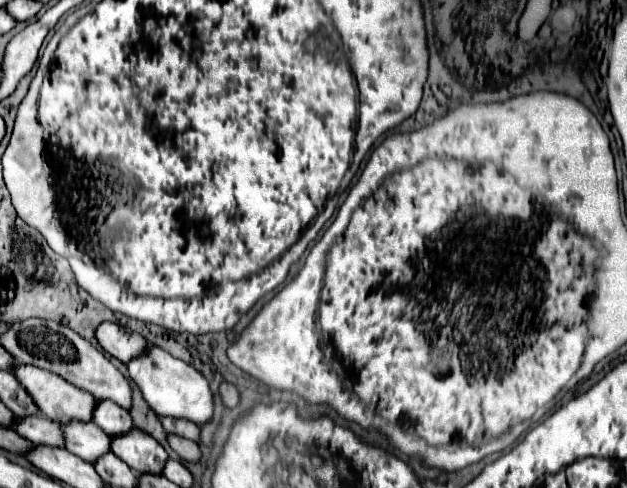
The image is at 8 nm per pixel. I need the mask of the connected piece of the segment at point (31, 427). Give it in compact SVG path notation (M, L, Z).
M40 413L32 415L32 417L26 417L26 419L20 419L20 423L16 425L16 433L30 439L36 445L64 449L62 425L54 423L52 419L46 419Z

